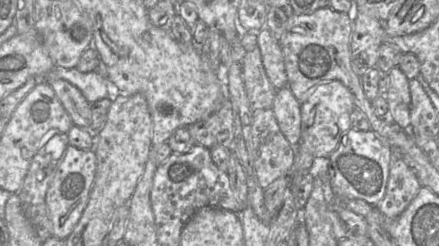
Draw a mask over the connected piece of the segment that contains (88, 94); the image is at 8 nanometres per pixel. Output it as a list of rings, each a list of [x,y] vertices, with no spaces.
[[[55,66],[46,76],[44,81],[56,79],[66,80],[77,87],[89,103],[108,98],[108,79],[104,79],[96,71],[82,73],[74,68]]]

